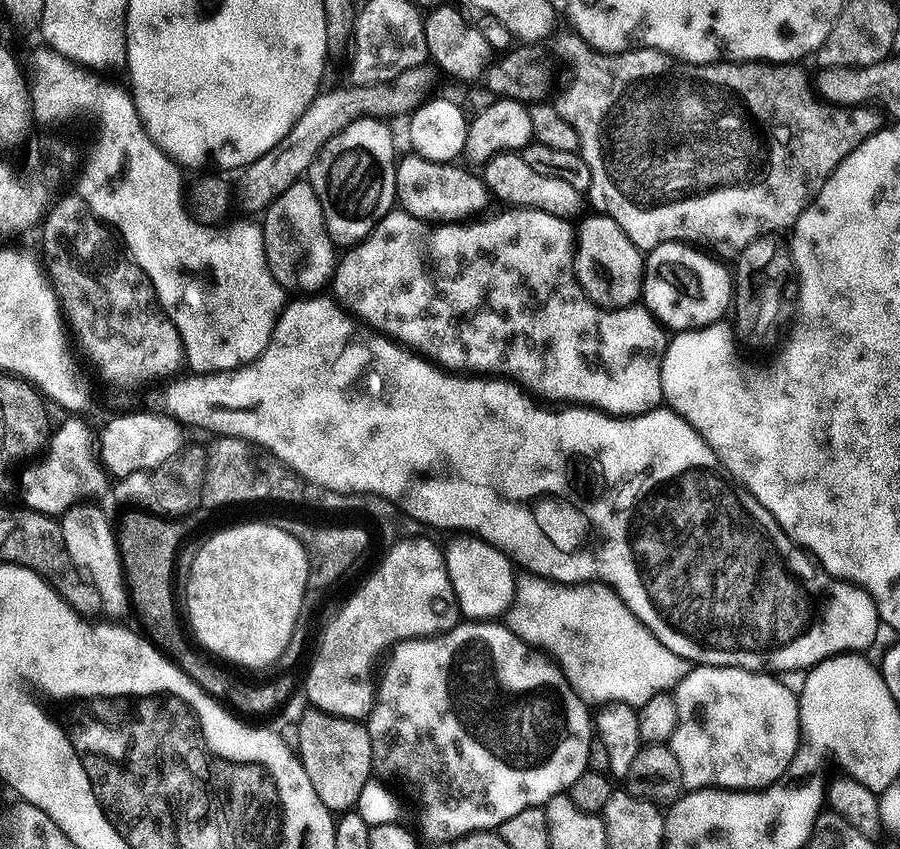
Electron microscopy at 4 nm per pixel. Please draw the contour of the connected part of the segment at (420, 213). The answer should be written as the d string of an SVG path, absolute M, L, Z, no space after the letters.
M415 154L401 155L396 162L396 204L414 218L437 224L464 222L483 213L490 201L489 190L479 175L471 176L460 166L456 162L443 164Z

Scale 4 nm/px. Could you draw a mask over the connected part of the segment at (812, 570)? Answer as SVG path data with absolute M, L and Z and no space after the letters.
M308 294L303 298L293 300L296 301L293 304L292 301L285 303L284 309L280 311L280 316L276 319L276 325L272 331L272 340L258 359L252 361L251 364L234 368L230 372L211 373L212 384L194 384L194 404L200 408L200 412L210 412L210 434L237 436L251 444L258 440L260 444L268 444L268 448L276 448L276 452L279 456L284 456L284 460L292 460L292 464L296 464L296 468L300 468L300 472L304 472L304 476L310 477L311 480L320 480L320 484L328 484L328 488L366 488L373 494L385 496L390 502L396 504L397 509L403 515L405 512L410 519L417 520L418 523L425 524L428 528L441 528L444 532L452 532L451 534L478 536L490 546L497 548L503 556L508 557L517 569L533 576L540 576L543 580L557 584L590 584L593 582L606 584L620 595L622 602L626 602L628 609L650 629L654 638L658 638L658 642L662 642L662 646L666 646L666 650L674 650L674 654L686 658L696 666L745 668L751 672L779 674L786 670L798 670L799 668L807 670L832 656L863 653L870 646L870 642L874 642L874 630L878 630L881 622L878 610L871 598L855 584L850 584L846 580L838 580L817 566L812 557L782 531L774 518L774 514L770 514L770 510L766 510L766 506L762 506L762 502L758 502L754 498L754 494L750 494L736 483L736 479L724 469L722 462L714 454L714 450L710 450L708 443L698 434L698 430L694 430L694 426L690 426L690 422L686 422L678 413L661 406L655 408L653 412L643 412L641 416L617 418L591 406L546 406L550 408L543 408L540 405L543 403L534 398L532 392L507 378L489 378L484 374L457 374L455 371L445 370L437 366L433 361L413 352L411 348L405 348L403 344L385 336L384 333L376 332L367 324L360 323L351 312L341 308L331 295Z

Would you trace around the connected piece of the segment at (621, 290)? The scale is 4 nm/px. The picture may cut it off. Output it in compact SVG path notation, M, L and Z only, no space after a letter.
M603 214L591 215L585 215L579 221L580 228L578 224L574 232L572 275L596 307L609 310L633 307L642 296L645 253L636 248L630 238L626 238L618 222Z

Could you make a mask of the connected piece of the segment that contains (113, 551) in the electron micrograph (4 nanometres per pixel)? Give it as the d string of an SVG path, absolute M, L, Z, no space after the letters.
M77 502L60 513L60 529L66 550L74 562L74 566L86 573L86 578L98 590L100 599L100 612L108 618L124 618L129 615L130 601L128 599L128 584L124 581L124 571L118 546L113 521L108 521L108 516L99 508L96 502Z

